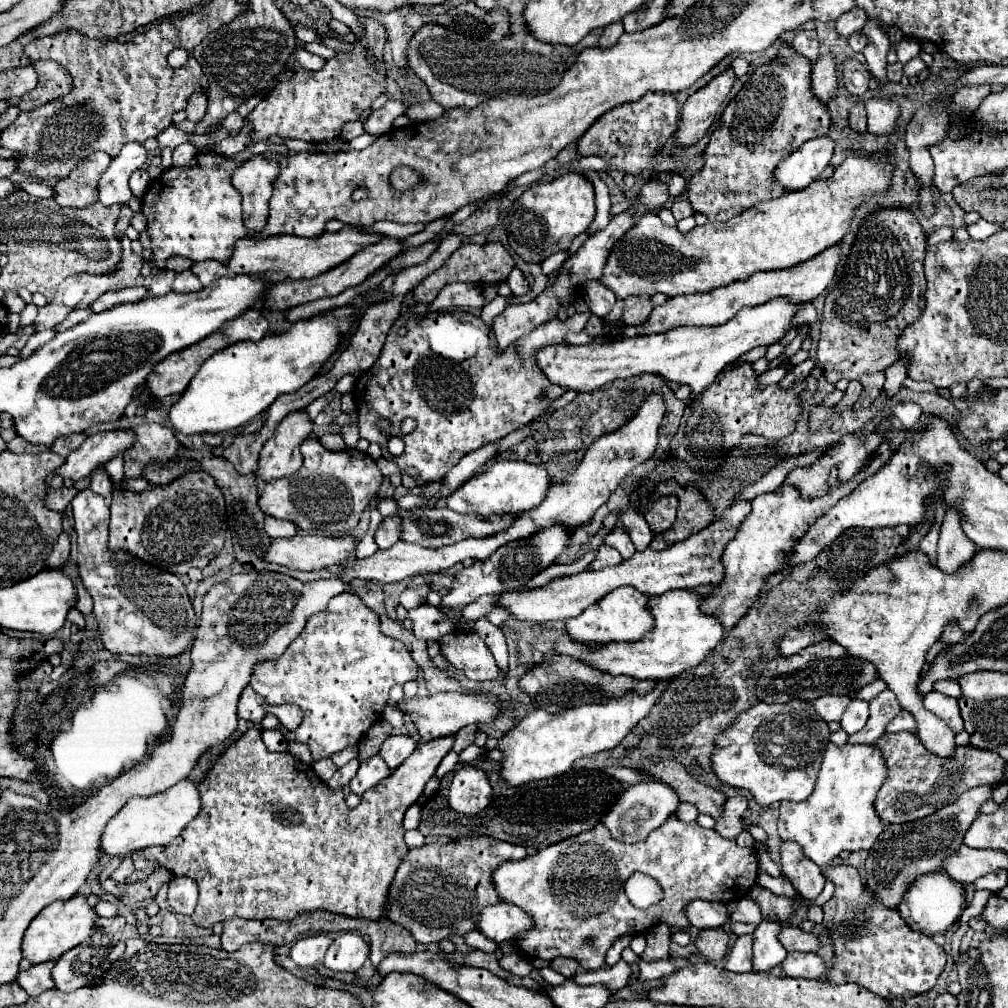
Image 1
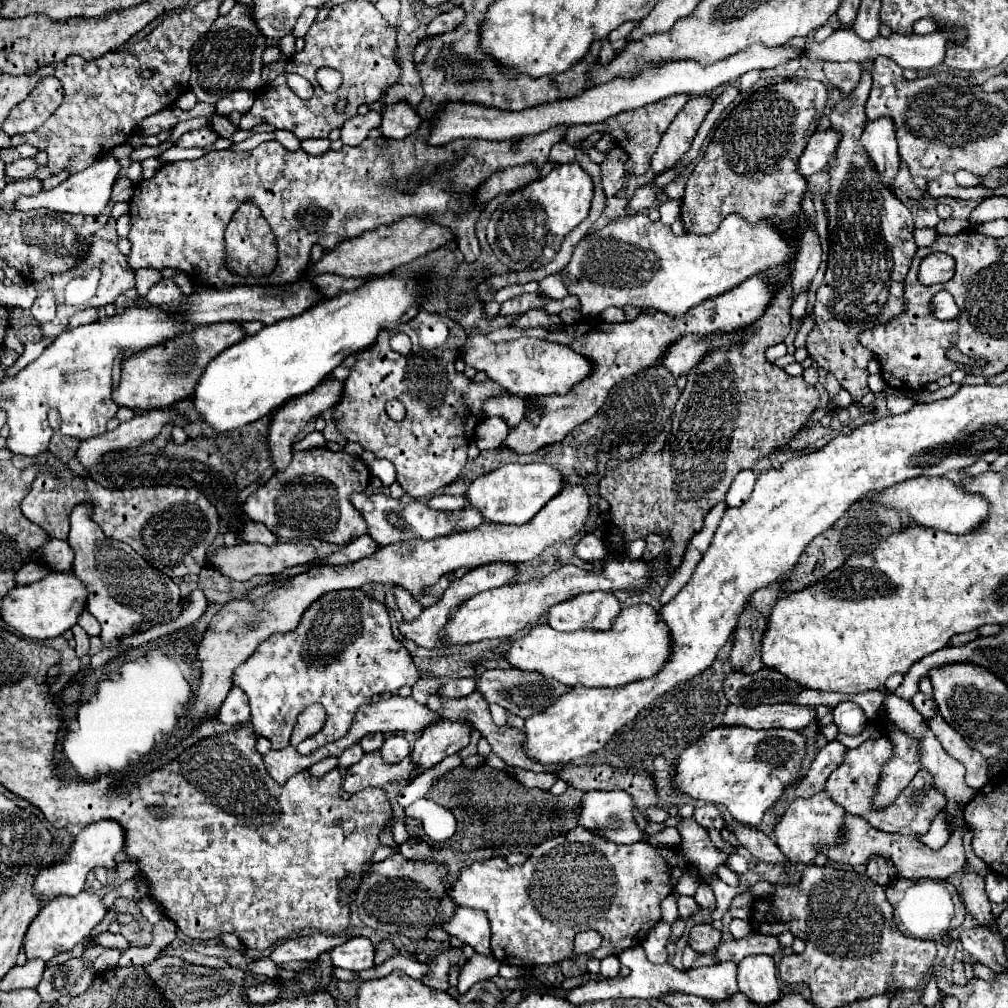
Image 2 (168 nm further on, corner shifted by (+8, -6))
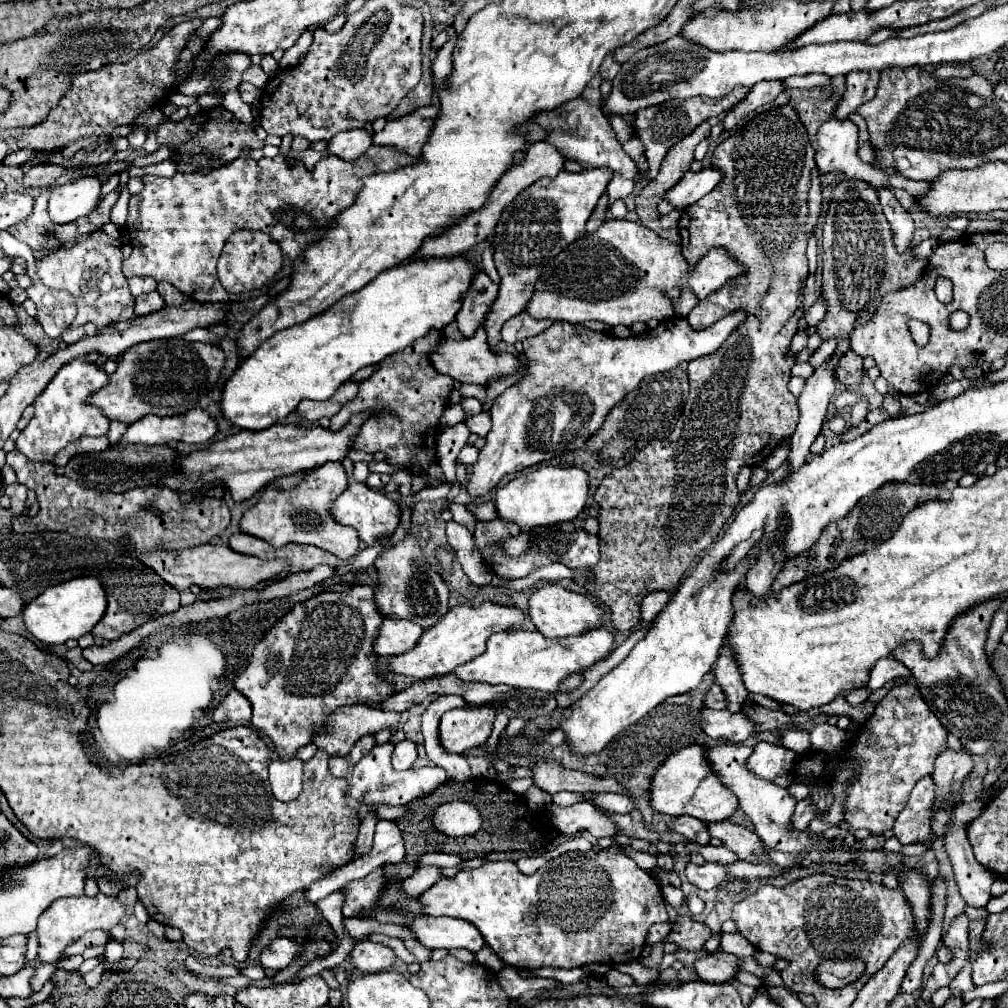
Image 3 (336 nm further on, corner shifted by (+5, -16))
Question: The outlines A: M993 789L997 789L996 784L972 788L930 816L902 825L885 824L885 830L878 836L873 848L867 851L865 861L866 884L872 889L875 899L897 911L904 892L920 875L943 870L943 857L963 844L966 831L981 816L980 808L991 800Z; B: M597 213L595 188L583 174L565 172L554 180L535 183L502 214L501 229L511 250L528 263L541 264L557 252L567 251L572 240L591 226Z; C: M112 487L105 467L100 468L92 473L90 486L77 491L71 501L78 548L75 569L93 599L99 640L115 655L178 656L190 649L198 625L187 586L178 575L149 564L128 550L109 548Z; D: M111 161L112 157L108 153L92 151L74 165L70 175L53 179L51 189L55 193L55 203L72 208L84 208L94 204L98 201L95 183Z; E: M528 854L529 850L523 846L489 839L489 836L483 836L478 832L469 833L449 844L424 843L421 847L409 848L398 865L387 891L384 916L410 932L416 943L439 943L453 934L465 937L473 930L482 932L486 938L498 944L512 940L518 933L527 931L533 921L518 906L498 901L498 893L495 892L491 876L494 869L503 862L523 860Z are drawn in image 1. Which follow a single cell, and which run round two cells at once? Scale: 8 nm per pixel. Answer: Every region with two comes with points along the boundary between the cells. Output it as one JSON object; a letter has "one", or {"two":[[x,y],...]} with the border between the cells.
{"A":"one","B":"one","C":"one","D":"one","E":{"two":[[498,902],[487,904],[477,914],[475,920],[476,929]]}}

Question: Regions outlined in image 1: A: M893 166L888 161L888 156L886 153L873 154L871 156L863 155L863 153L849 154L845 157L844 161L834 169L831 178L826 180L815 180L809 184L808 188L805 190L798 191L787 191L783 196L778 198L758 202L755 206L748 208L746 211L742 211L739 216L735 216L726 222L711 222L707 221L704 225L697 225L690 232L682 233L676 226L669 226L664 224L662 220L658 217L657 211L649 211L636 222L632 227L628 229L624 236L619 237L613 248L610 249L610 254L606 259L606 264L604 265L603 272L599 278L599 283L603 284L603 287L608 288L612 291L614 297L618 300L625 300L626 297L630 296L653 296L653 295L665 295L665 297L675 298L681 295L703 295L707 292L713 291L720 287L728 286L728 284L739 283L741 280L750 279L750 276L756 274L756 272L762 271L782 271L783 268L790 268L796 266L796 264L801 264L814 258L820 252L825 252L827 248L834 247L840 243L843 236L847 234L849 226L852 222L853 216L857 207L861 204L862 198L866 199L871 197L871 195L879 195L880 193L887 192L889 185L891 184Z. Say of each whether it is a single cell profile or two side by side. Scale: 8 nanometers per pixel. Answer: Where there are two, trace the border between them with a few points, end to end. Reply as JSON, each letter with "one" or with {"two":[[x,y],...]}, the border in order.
{"A":"one"}

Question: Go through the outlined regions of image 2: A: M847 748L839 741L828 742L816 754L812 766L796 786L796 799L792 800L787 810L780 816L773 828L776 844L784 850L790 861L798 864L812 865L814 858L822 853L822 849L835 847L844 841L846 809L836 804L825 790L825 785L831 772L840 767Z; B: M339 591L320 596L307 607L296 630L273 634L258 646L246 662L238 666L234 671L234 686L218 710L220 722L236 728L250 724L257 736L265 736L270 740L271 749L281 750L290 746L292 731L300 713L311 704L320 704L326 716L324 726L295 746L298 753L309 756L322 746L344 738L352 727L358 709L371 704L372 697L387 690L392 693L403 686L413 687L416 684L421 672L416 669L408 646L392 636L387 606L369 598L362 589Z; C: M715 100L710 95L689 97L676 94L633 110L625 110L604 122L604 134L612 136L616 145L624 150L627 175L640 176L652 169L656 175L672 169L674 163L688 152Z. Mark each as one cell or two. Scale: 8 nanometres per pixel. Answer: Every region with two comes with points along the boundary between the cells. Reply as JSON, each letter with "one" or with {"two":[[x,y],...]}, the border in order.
{"A":{"two":[[824,788],[810,795],[797,797]]},"B":{"two":[[234,685],[248,699],[250,723]]},"C":{"two":[[689,97],[661,135],[650,160],[650,168]]}}

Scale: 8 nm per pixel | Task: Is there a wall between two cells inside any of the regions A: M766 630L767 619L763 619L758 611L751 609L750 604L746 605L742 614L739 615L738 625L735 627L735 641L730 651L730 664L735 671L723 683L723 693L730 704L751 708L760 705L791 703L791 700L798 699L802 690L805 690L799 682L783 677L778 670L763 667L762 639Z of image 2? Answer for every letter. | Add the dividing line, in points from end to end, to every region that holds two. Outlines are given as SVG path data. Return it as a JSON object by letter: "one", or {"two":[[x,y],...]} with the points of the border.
{"A":{"two":[[762,668],[749,673],[735,671]]}}

